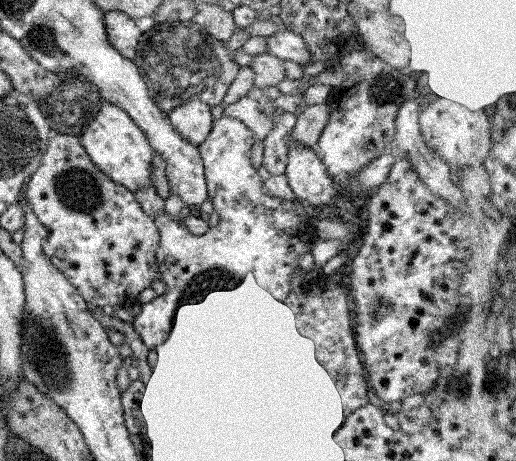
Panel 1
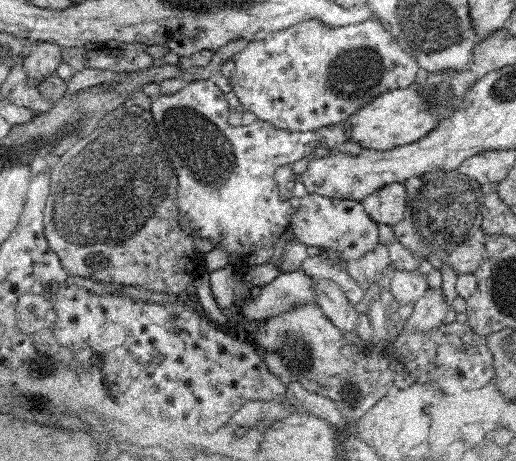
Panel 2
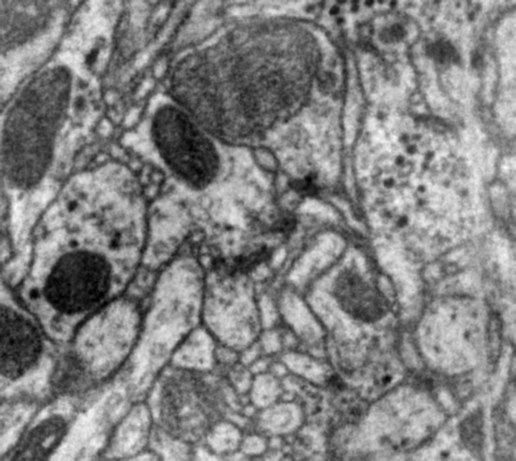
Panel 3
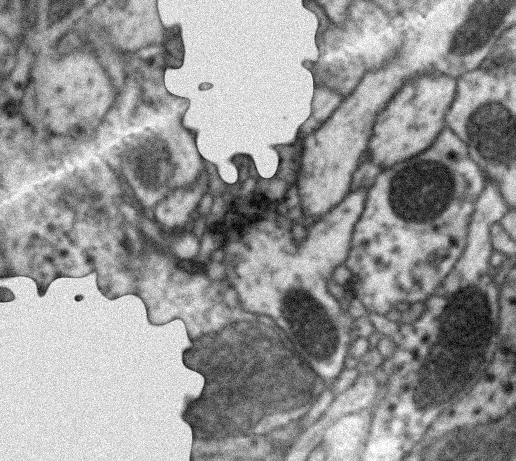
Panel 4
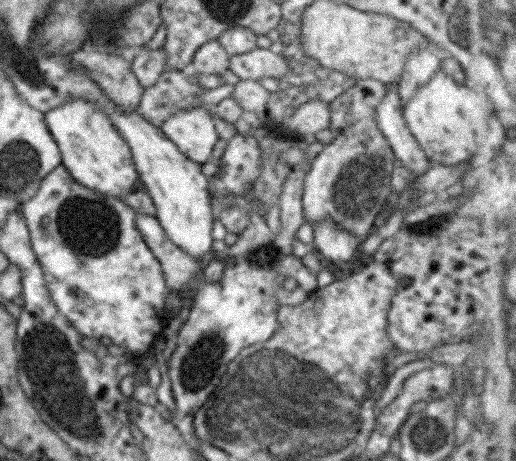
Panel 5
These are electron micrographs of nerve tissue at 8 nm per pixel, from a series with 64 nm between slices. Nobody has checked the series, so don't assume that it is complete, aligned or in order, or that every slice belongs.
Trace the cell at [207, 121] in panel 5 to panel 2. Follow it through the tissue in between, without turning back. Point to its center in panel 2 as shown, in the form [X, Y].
[387, 206]

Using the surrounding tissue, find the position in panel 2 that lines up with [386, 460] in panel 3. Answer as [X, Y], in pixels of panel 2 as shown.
[445, 416]

